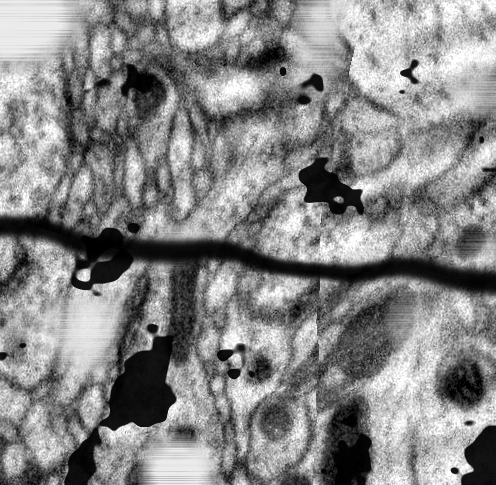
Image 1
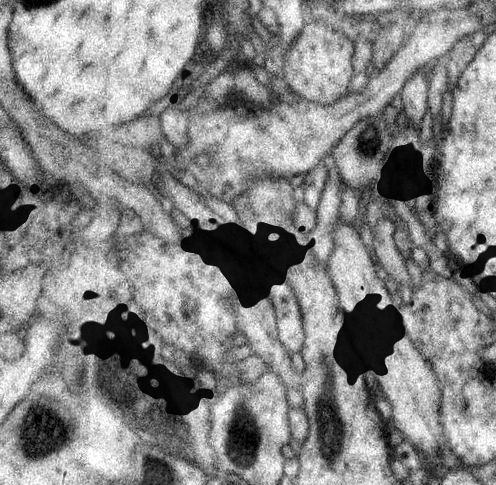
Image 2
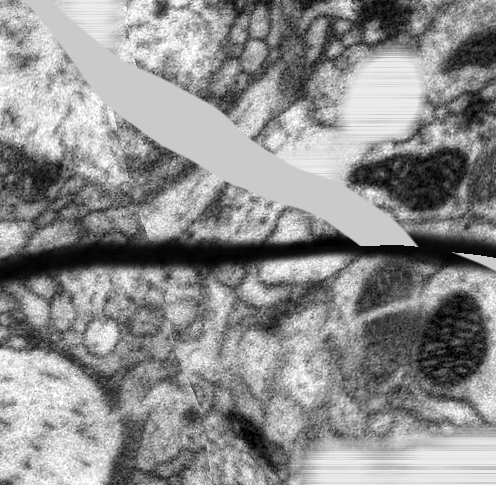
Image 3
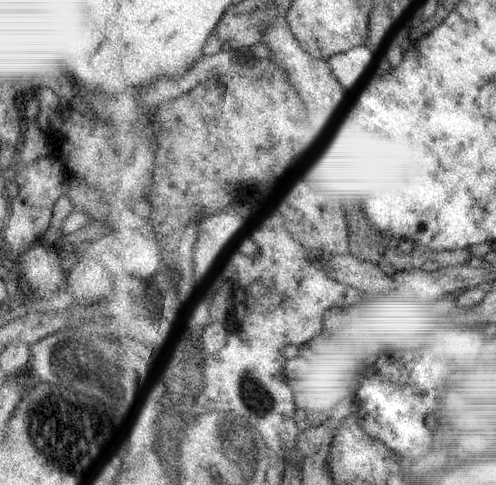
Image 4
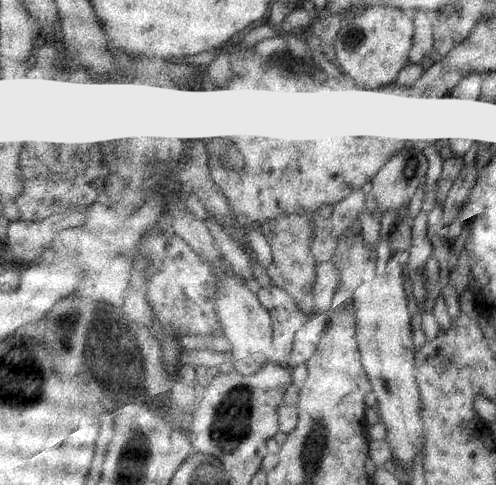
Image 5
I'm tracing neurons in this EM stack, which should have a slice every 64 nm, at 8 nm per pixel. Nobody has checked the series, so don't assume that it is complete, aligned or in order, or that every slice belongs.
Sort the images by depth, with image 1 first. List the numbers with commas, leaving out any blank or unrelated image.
1, 2, 5, 3, 4

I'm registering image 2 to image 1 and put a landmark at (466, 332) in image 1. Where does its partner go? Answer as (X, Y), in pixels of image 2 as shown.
(43, 390)

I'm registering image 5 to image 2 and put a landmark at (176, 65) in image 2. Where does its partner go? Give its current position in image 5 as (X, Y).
(239, 22)

